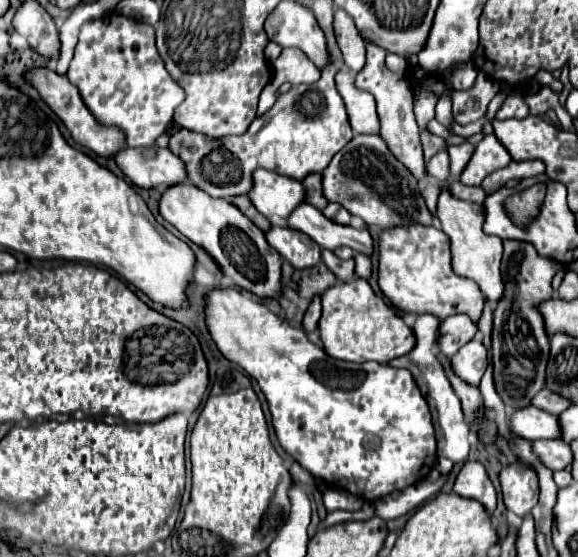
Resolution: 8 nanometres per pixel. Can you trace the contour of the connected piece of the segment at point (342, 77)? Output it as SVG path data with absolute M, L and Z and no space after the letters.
M341 70L341 74L335 76L335 82L337 82L337 90L345 102L345 108L347 108L347 116L349 116L349 122L351 122L351 128L355 134L379 134L379 118L377 118L377 112L375 112L375 100L369 92L361 92L353 86L353 76L351 74L343 74L347 70Z

